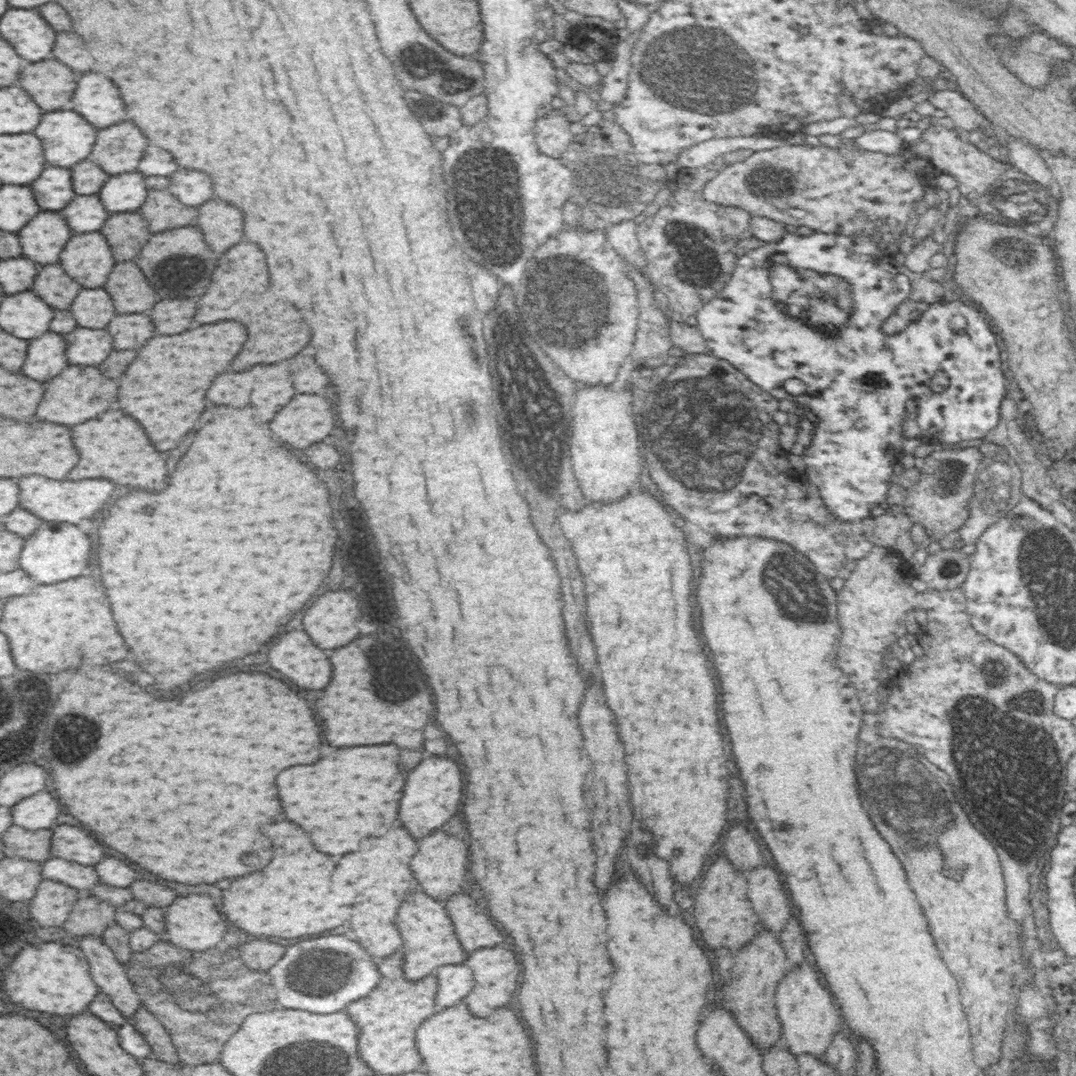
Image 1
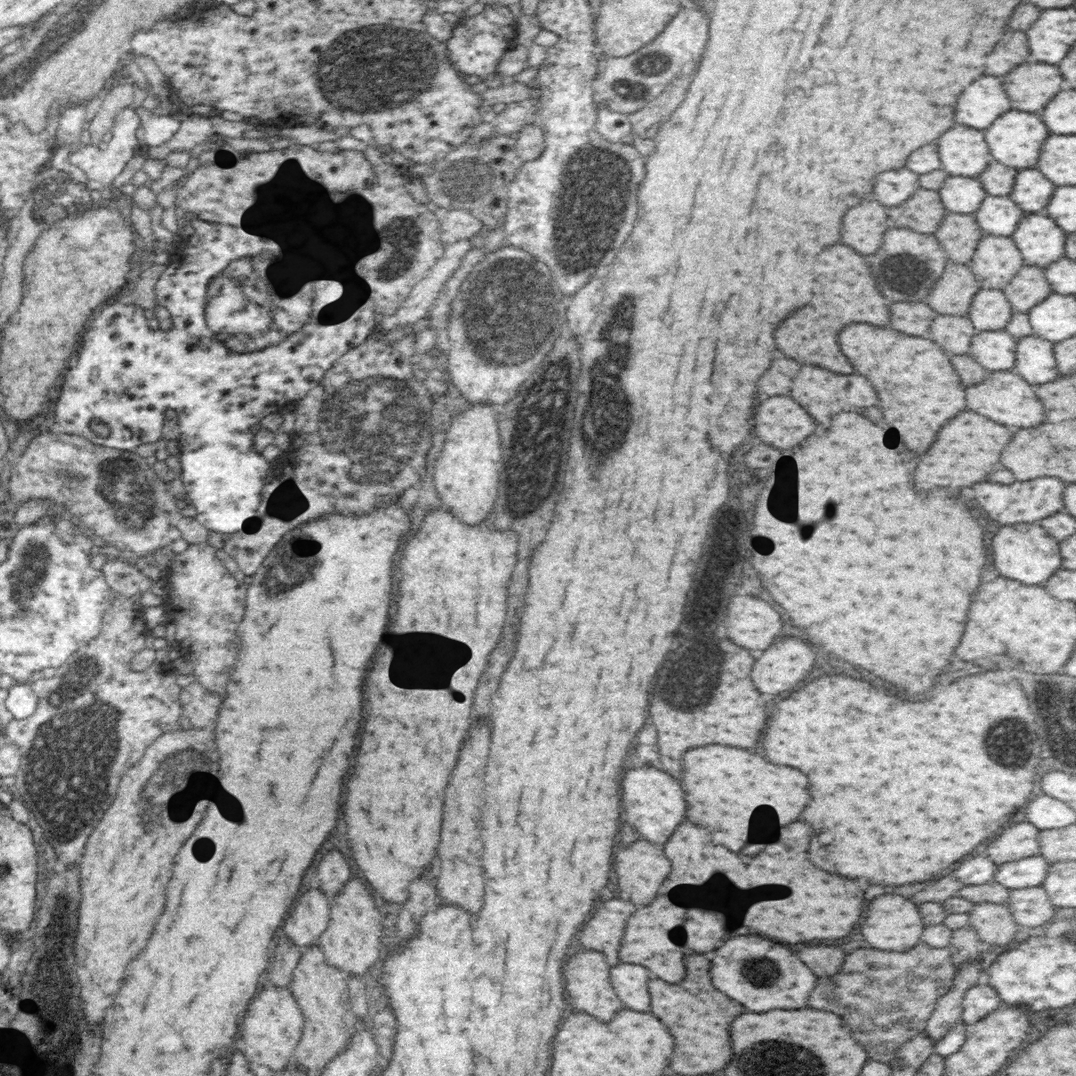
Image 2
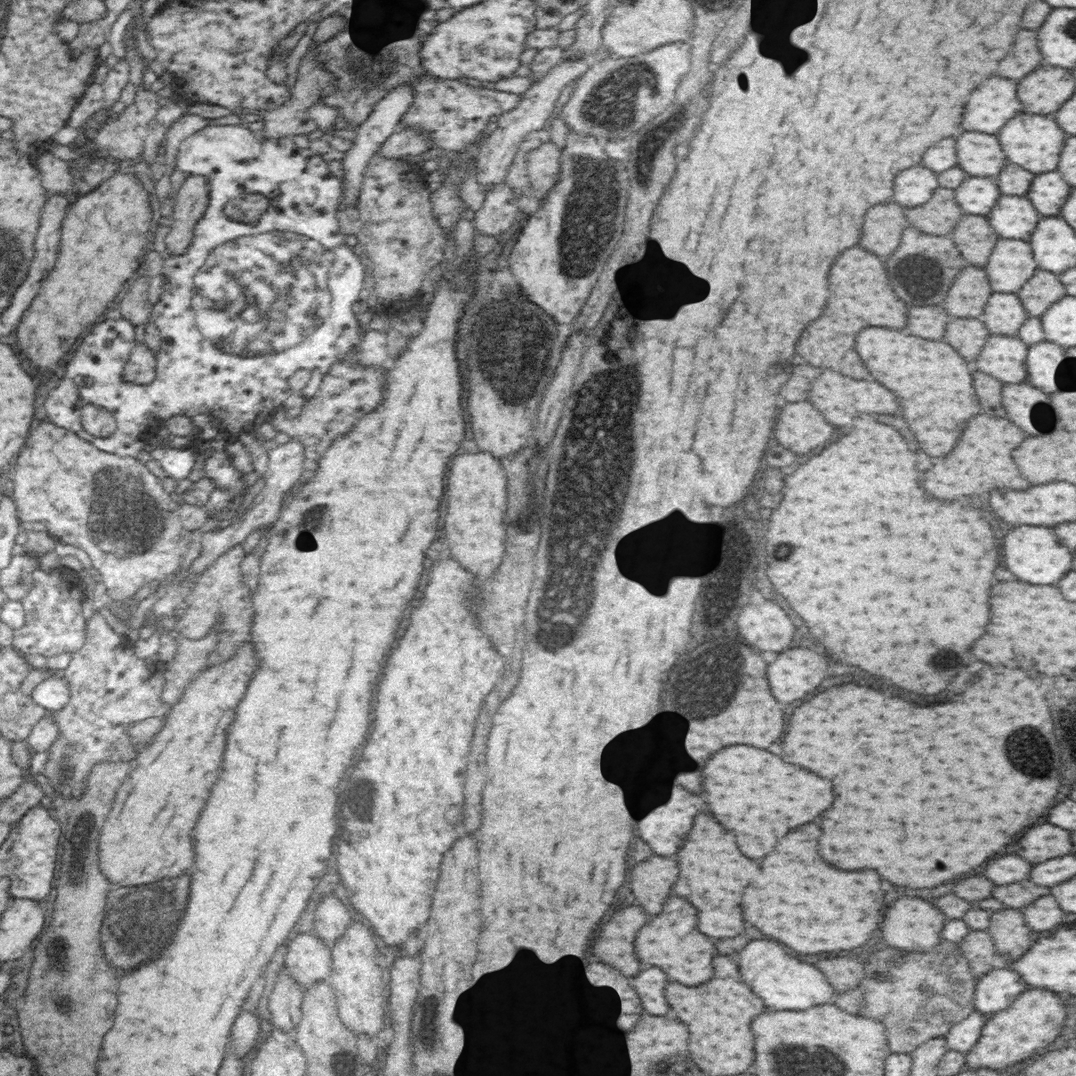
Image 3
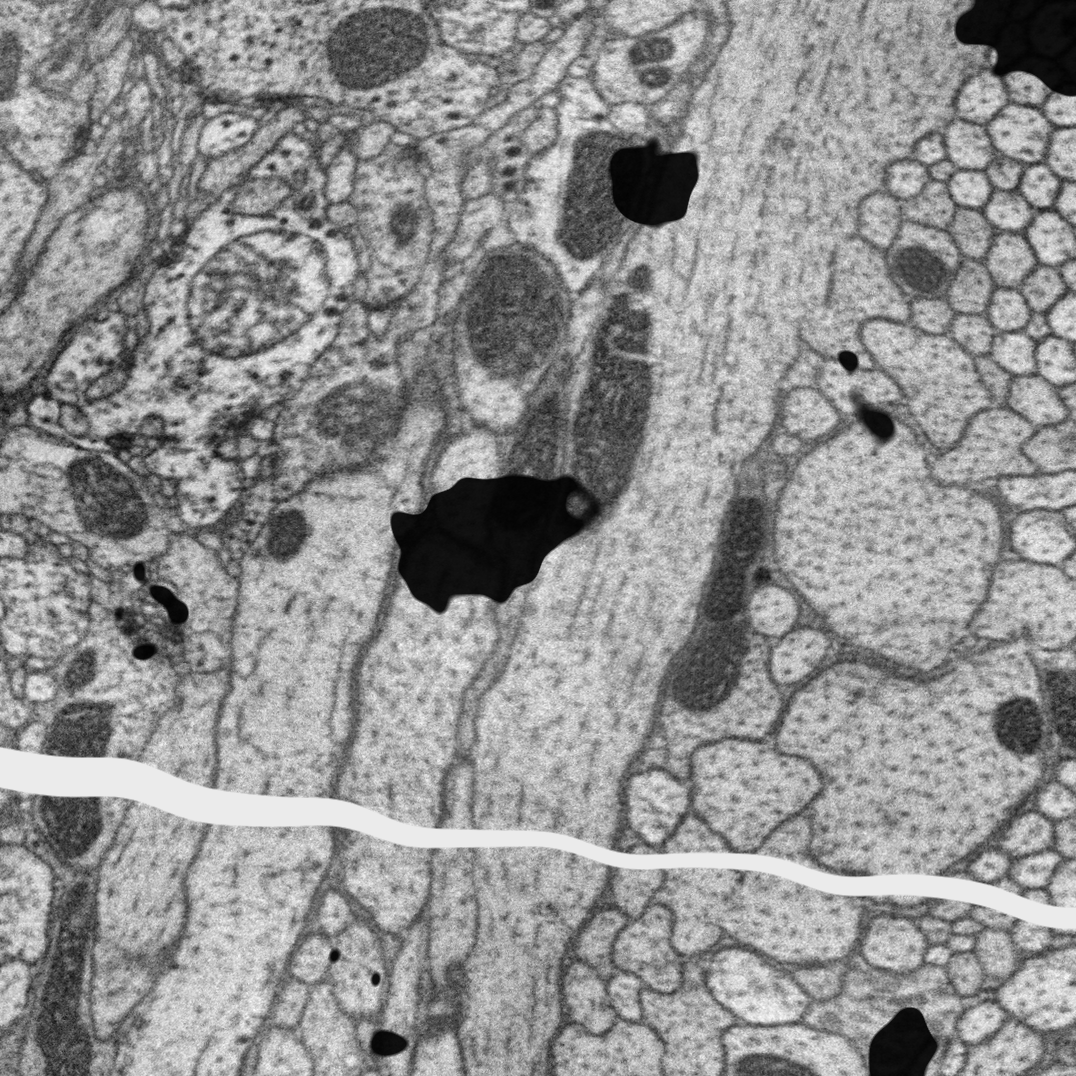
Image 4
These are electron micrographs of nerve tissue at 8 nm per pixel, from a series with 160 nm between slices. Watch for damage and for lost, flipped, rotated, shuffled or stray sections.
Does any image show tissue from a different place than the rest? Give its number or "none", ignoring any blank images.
none

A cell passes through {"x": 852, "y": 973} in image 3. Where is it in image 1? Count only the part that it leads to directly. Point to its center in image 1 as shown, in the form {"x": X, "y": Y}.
{"x": 258, "y": 956}

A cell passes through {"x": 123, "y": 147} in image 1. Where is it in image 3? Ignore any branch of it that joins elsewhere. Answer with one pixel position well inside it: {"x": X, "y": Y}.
{"x": 979, "y": 155}

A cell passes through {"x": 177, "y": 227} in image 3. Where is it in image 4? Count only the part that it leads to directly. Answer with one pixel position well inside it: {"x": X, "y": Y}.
{"x": 220, "y": 174}

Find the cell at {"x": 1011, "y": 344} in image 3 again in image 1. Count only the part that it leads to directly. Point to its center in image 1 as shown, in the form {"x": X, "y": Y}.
{"x": 89, "y": 346}

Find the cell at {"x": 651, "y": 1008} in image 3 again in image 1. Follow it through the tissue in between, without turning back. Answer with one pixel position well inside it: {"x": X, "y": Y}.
{"x": 453, "y": 982}

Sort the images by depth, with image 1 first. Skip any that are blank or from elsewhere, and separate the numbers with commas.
1, 2, 4, 3

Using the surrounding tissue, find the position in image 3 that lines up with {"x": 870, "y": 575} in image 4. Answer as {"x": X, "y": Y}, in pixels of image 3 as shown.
{"x": 859, "y": 592}

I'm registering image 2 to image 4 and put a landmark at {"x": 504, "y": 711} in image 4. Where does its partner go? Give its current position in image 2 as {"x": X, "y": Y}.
{"x": 514, "y": 716}

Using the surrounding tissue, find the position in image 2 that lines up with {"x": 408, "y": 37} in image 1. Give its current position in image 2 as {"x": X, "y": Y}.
{"x": 667, "y": 37}

